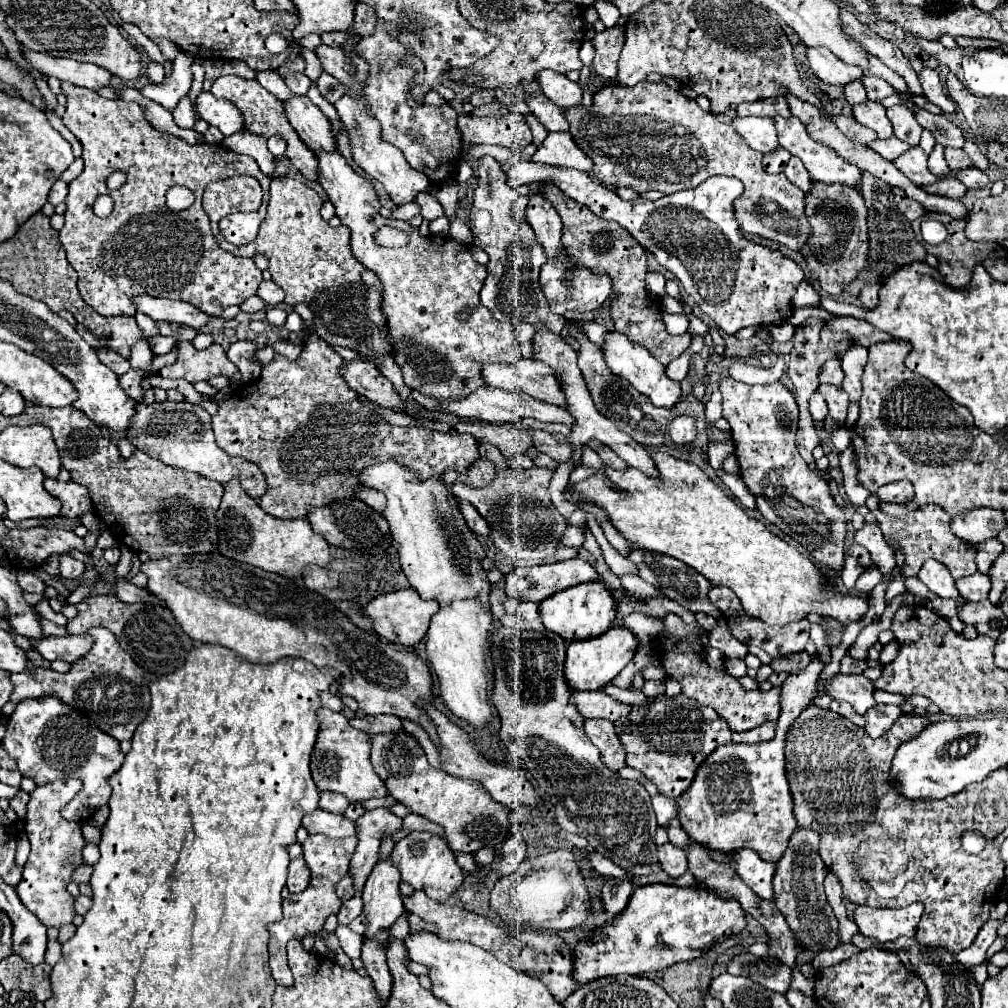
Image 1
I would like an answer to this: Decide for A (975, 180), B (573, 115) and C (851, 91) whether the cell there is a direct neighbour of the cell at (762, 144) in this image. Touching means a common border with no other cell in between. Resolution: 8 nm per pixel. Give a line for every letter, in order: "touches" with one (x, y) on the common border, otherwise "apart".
A: apart
B: touches (745, 141)
C: apart

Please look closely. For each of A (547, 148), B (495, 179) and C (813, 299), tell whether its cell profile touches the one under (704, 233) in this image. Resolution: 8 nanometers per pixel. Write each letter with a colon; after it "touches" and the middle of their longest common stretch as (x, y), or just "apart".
A: touches (560, 166)
B: touches (508, 183)
C: touches (795, 292)

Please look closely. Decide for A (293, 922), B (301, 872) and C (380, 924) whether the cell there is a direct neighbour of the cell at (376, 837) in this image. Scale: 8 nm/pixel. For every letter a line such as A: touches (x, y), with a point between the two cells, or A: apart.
A: touches (353, 853)
B: apart
C: touches (369, 875)

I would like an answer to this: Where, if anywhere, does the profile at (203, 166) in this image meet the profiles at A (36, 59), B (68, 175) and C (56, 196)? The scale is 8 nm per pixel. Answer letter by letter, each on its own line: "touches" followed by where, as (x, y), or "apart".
A: touches (79, 85)
B: touches (81, 172)
C: touches (67, 192)

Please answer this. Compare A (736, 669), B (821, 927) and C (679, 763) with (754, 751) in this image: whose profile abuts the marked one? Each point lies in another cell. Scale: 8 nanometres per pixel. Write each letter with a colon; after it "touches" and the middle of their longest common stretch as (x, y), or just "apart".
A: apart
B: touches (787, 845)
C: touches (698, 765)

